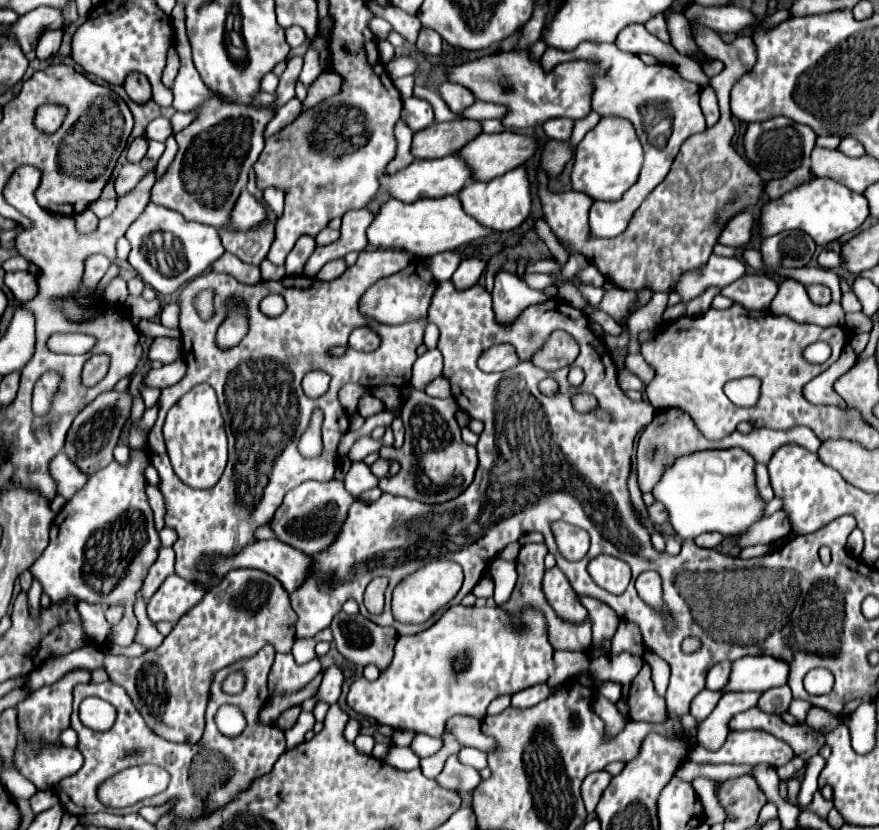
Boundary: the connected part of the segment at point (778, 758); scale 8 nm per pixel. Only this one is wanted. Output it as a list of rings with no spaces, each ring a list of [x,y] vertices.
[[[732,731],[732,745],[718,751],[690,751],[694,763],[730,763],[730,765],[756,765],[768,763],[772,767],[786,765],[794,757],[792,747],[766,733],[766,731]]]

